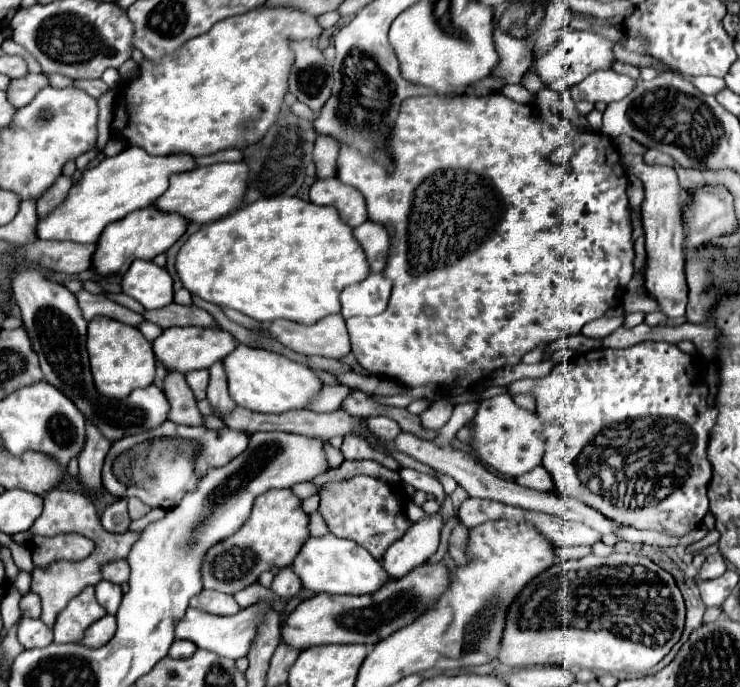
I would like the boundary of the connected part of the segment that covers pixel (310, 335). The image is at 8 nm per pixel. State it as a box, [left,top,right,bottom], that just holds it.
[268,315,350,357]

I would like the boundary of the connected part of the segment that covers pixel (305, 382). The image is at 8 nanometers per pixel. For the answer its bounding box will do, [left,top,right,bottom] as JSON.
[224,343,322,413]

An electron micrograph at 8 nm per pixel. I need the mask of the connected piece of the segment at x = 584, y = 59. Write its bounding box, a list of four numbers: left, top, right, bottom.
[534,29,616,93]

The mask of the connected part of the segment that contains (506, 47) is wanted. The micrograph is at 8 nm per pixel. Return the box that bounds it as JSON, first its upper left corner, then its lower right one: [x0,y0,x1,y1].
[492,25,534,85]

